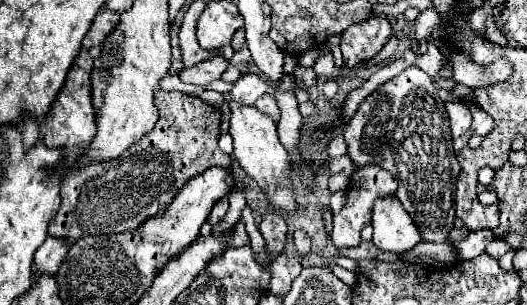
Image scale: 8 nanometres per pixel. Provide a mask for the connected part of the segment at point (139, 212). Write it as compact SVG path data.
M155 91L155 105L159 109L159 119L155 127L143 135L141 141L131 145L123 155L107 163L91 163L75 171L67 171L61 183L61 207L57 215L49 221L49 235L65 241L79 241L85 235L109 235L137 229L149 217L167 209L179 189L193 177L201 175L209 167L223 167L231 171L231 157L219 149L219 125L221 109L205 103L199 97L177 93L177 91Z

